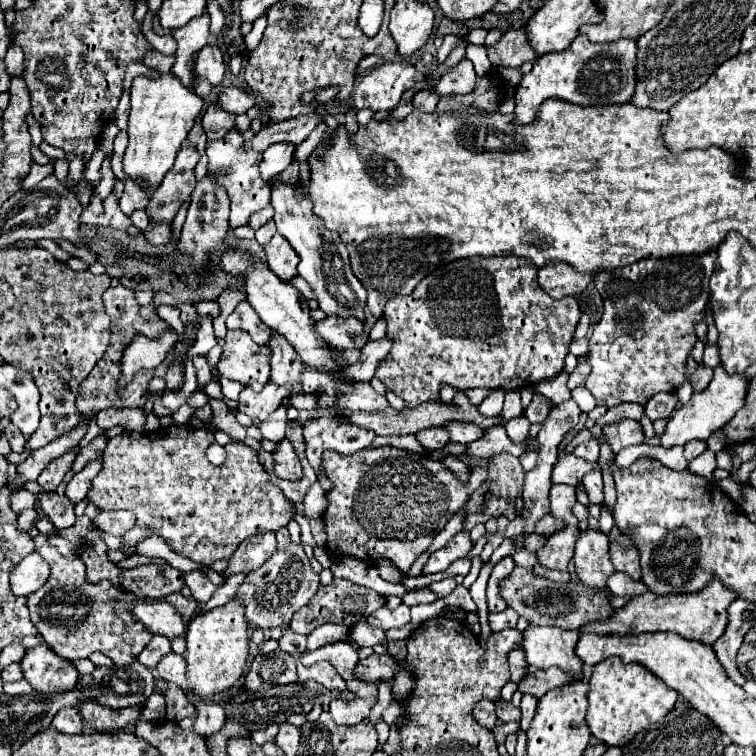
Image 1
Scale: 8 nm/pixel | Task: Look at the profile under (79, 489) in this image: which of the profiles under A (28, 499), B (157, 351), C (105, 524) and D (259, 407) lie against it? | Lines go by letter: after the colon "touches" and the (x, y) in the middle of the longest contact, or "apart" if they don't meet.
A: apart
B: apart
C: apart
D: apart

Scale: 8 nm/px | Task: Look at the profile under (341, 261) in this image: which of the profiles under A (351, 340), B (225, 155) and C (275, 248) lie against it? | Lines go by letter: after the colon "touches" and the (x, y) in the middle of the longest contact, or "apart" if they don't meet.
A: touches (346, 317)
B: touches (270, 193)
C: touches (292, 249)

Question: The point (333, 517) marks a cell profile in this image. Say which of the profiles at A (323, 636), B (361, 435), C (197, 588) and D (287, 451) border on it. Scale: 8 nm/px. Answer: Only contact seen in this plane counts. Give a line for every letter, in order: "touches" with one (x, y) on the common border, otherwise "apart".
A: apart
B: touches (340, 453)
C: apart
D: apart

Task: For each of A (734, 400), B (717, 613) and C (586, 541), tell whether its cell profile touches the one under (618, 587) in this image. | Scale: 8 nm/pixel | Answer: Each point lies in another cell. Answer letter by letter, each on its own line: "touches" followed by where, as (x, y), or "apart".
A: apart
B: touches (640, 594)
C: touches (606, 579)

